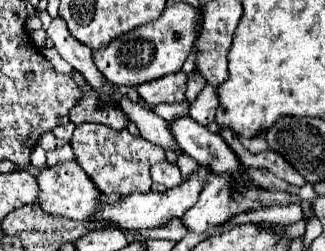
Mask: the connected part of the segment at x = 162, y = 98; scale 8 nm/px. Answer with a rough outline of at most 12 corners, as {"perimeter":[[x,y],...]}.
{"perimeter":[[175,72],[141,84],[151,104],[185,100],[187,74]]}

